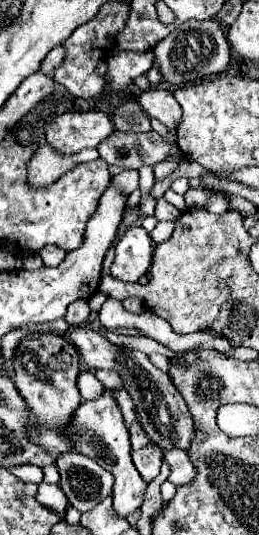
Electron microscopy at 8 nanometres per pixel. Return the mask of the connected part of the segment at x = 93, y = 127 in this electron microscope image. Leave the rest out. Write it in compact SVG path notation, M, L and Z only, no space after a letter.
M70 111L56 115L46 127L46 141L60 153L72 155L86 147L96 149L114 133L112 117L104 111Z

